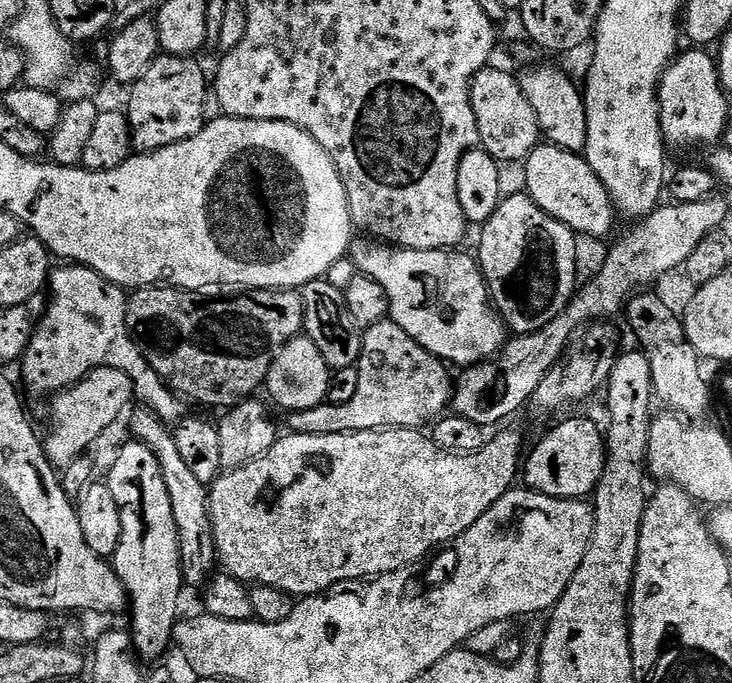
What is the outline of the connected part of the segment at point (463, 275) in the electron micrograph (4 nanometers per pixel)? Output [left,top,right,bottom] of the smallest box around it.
[350,238,506,365]

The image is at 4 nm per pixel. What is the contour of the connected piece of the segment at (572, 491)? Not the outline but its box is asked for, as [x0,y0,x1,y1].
[522,420,606,500]

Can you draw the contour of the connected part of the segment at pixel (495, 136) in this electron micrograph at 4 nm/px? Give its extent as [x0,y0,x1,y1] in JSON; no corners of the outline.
[472,66,542,162]

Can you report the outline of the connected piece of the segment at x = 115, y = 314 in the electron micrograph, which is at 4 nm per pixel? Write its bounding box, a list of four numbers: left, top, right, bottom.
[22,262,168,401]

